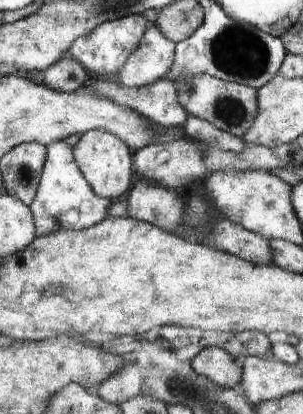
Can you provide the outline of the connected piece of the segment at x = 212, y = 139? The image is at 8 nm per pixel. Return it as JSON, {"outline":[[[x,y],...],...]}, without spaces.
{"outline":[[[188,116],[185,126],[189,129],[187,136],[190,139],[203,141],[209,146],[219,146],[221,150],[238,153],[243,152],[244,142],[239,136],[233,136],[225,130],[215,130],[213,124],[195,116]]]}

